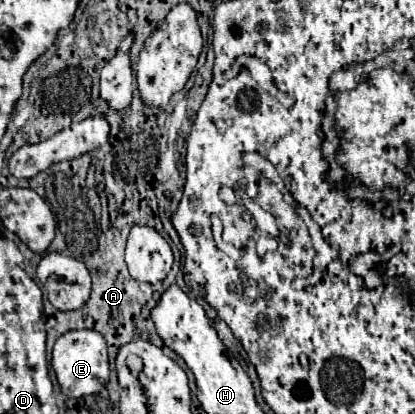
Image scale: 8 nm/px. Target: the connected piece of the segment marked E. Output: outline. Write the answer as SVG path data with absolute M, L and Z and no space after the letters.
M83 329L83 331L67 331L61 335L53 347L53 359L51 365L57 373L57 381L61 385L61 391L67 397L85 397L85 395L97 395L109 381L109 353L107 353L107 341L99 331Z

